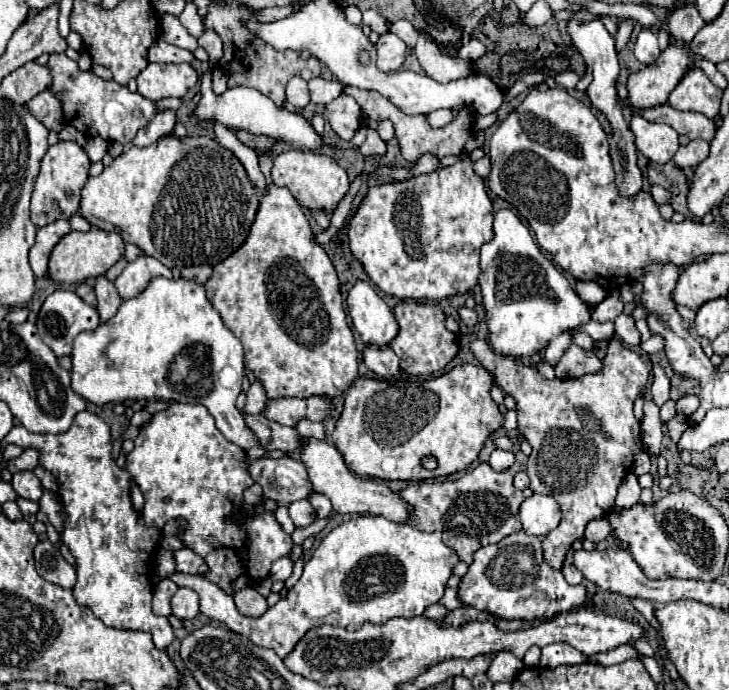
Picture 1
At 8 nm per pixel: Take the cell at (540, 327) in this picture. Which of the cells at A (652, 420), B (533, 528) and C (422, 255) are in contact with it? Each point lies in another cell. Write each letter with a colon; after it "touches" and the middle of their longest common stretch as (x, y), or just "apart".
A: apart
B: apart
C: touches (482, 245)

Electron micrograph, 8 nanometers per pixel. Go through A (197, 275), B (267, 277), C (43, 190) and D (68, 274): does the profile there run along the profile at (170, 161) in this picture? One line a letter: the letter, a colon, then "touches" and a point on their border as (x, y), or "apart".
A: touches (196, 265)
B: touches (247, 236)
C: touches (80, 194)
D: touches (110, 231)

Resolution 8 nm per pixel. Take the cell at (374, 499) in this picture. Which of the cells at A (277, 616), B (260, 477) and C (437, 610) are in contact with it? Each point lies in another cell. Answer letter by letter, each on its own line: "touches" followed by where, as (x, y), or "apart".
A: touches (384, 516)
B: touches (305, 473)
C: apart

